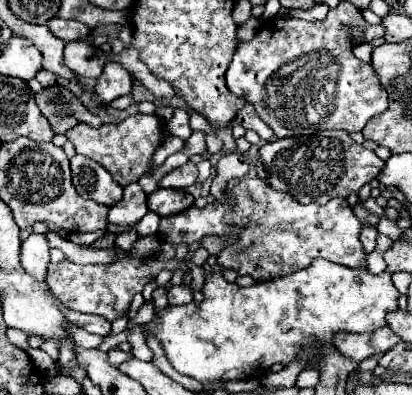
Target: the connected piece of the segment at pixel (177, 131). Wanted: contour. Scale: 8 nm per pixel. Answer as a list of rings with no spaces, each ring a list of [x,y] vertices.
[[[176,108],[174,110],[174,116],[172,120],[166,124],[166,130],[172,134],[172,136],[178,136],[182,140],[186,140],[190,134],[192,134],[192,128],[188,124],[188,114],[184,108]]]

